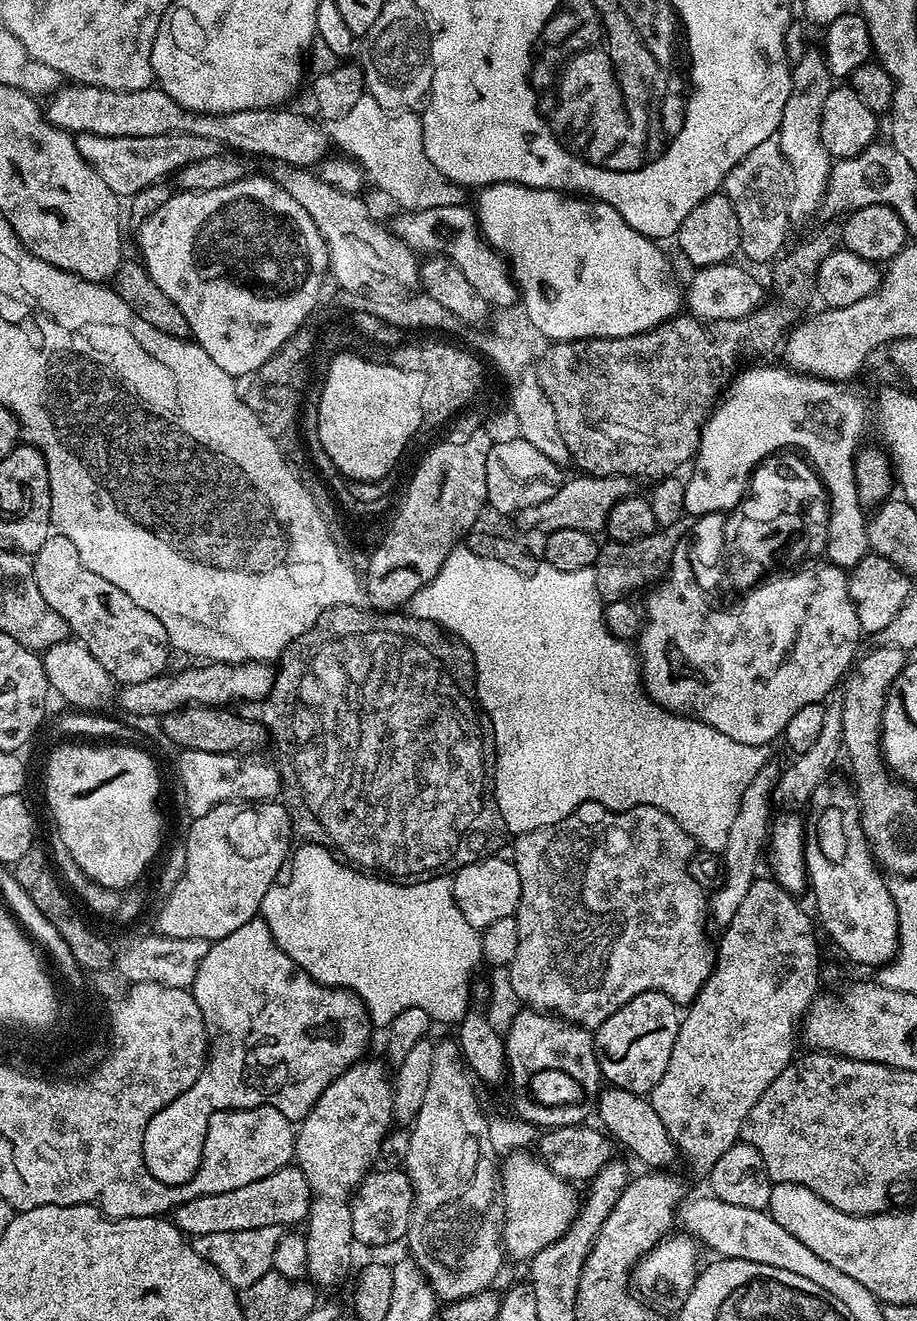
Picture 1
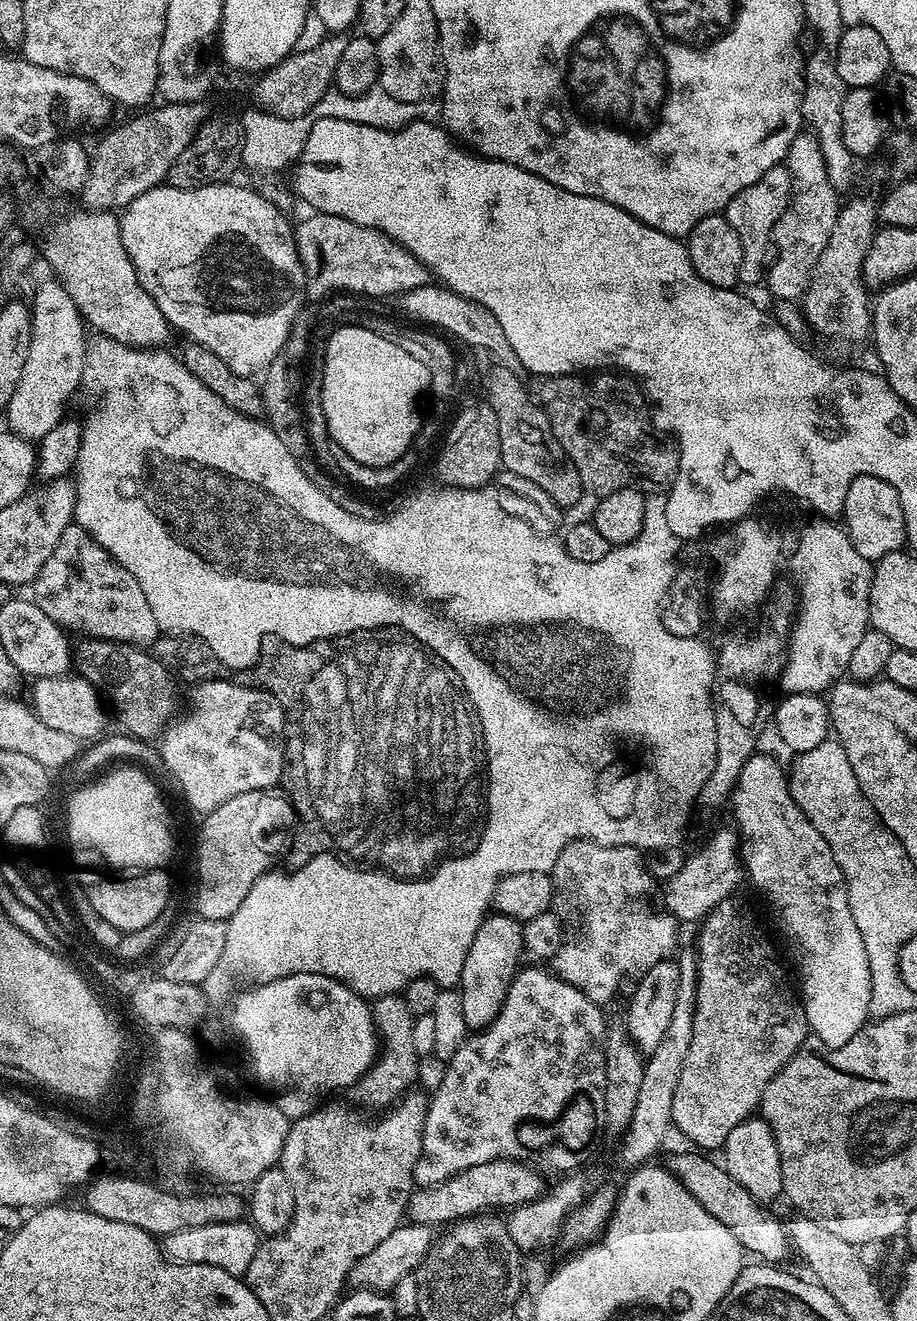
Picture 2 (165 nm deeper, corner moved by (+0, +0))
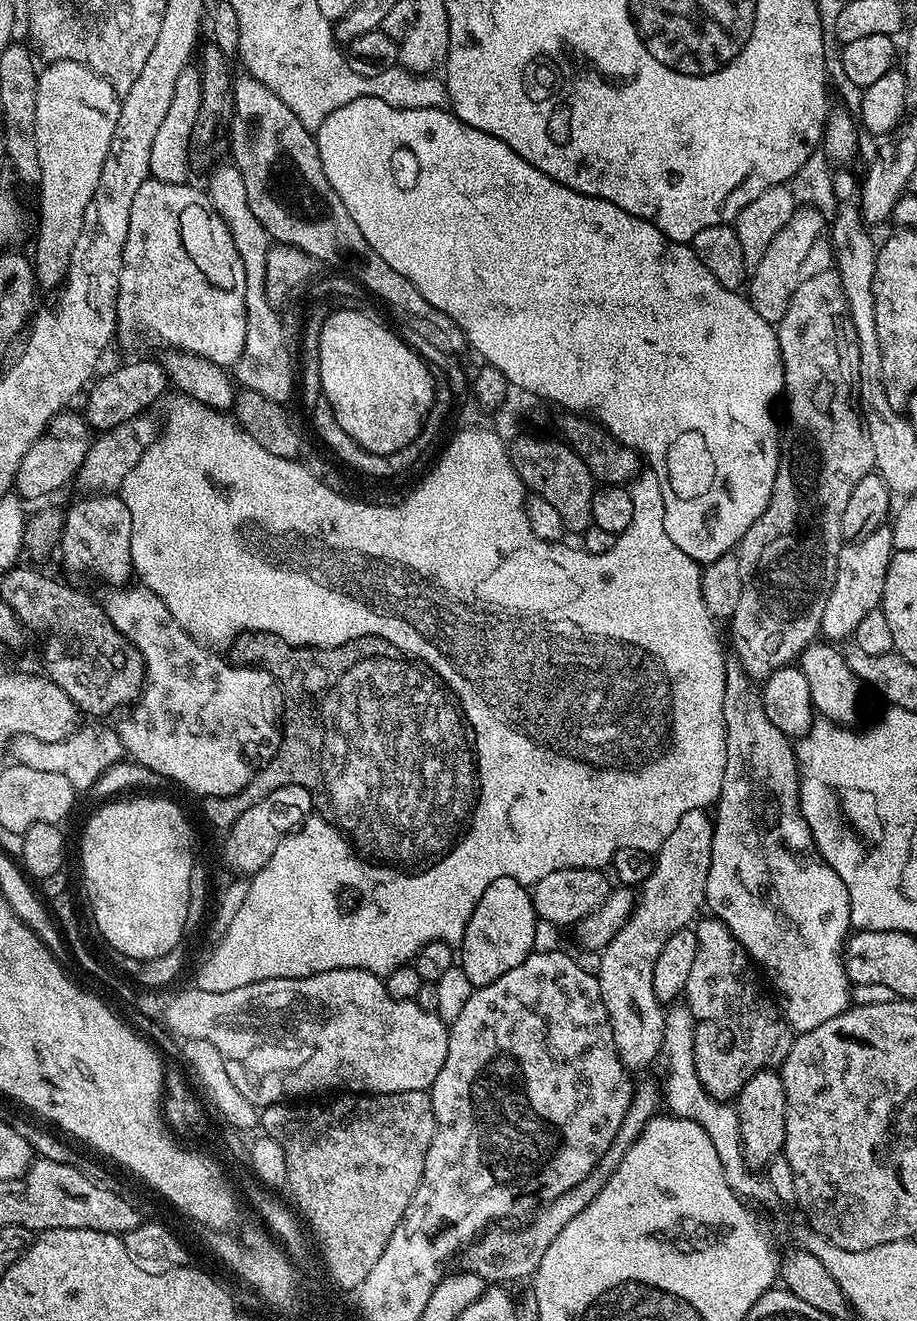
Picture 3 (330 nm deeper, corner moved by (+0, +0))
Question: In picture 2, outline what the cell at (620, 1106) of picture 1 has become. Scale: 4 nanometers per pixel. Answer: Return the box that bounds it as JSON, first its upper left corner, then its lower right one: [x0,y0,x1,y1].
[666,1150,790,1266]

